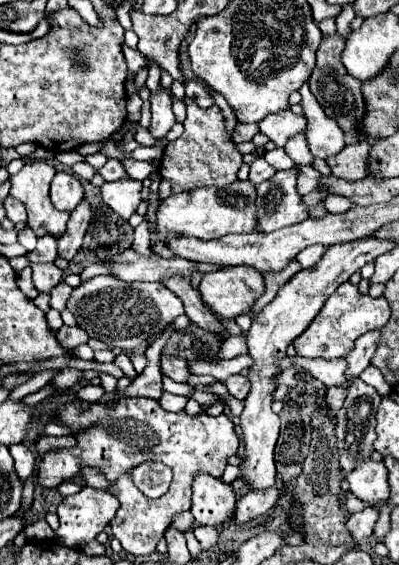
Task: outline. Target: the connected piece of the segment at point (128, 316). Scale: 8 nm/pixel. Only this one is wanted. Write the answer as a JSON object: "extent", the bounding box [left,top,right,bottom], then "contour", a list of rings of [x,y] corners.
{"extent":[67,276,183,352],"contour":[[[95,276],[77,286],[67,308],[73,312],[77,324],[89,334],[113,348],[131,352],[149,336],[163,332],[177,316],[183,314],[181,300],[159,282],[123,282],[115,276]]]}

